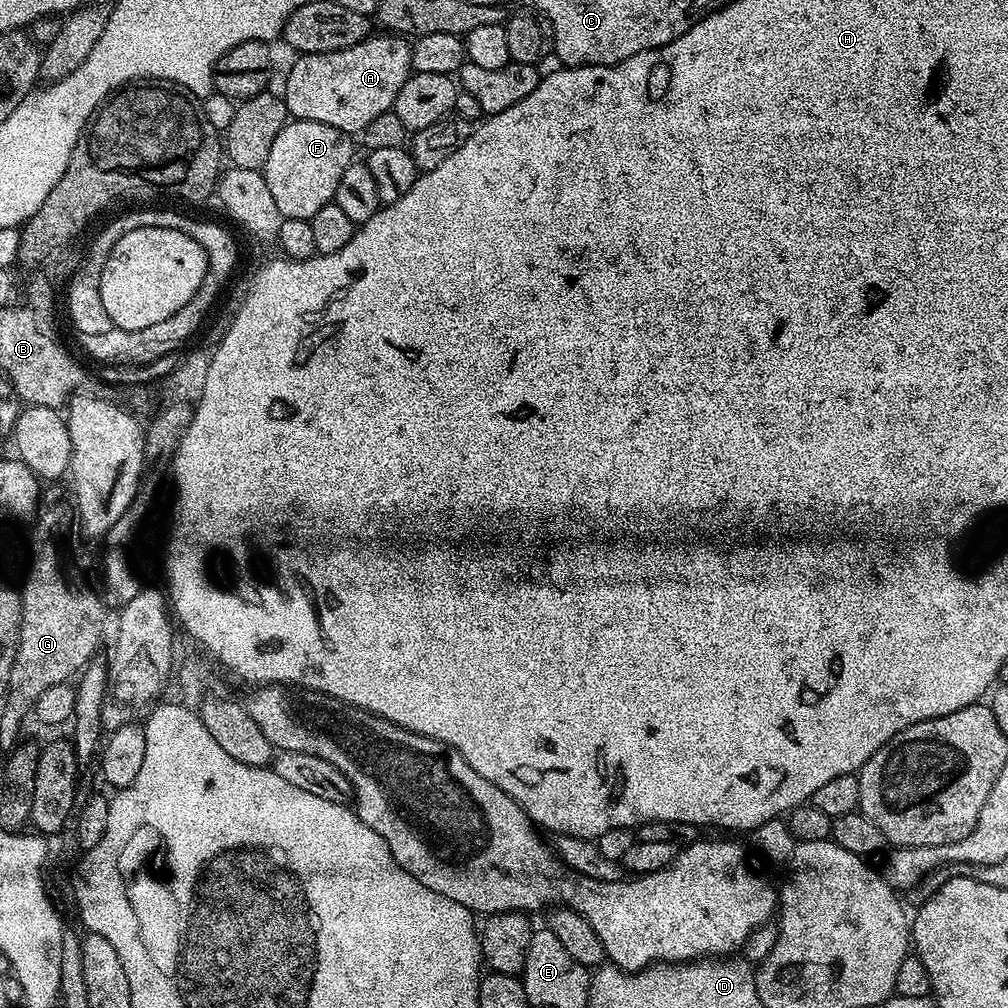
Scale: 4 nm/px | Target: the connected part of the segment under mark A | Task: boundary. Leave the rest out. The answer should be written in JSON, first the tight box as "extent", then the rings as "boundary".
{"extent":[282,34,413,134],"boundary":[[[372,34],[367,40],[346,50],[309,56],[297,55],[282,89],[289,117],[293,120],[322,122],[349,134],[360,134],[366,126],[370,126],[370,122],[374,122],[374,118],[378,118],[378,114],[389,111],[395,105],[398,90],[402,90],[402,86],[413,73],[412,49],[409,41],[399,34],[380,35],[384,36]]]}

